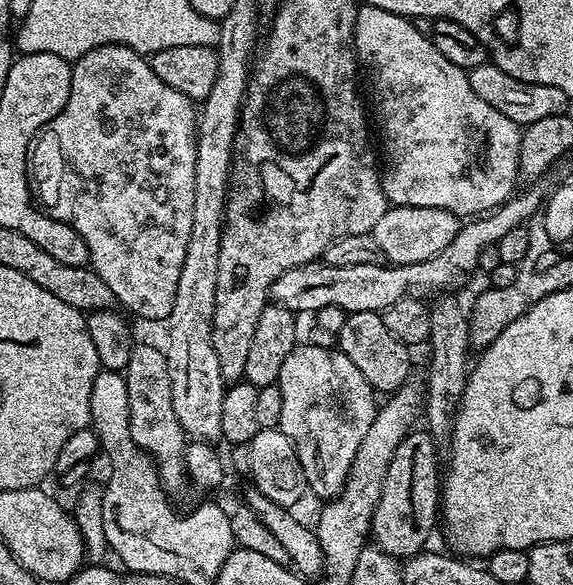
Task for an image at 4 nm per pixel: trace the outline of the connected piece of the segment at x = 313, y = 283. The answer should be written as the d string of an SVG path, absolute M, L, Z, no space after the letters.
M541 177L528 185L524 192L521 190L519 193L513 194L511 199L507 199L500 204L495 211L487 212L479 217L469 218L461 226L458 237L454 237L454 241L450 241L450 245L446 245L446 249L442 249L442 253L438 253L432 259L395 265L385 265L383 262L374 265L330 265L323 261L298 265L294 269L286 269L286 273L282 273L282 277L278 277L278 281L274 281L270 292L271 298L274 300L275 306L285 307L294 313L301 313L300 311L314 313L318 309L326 309L326 305L338 305L343 311L349 313L353 311L379 311L382 313L390 305L394 305L394 301L402 301L403 299L427 300L428 295L433 294L432 296L435 296L437 293L451 292L448 291L451 287L458 286L471 271L475 272L477 270L478 257L487 246L496 245L496 242L505 233L510 233L510 229L527 224L535 216L532 214L536 210L539 212L545 206L550 195L548 181L547 178Z

